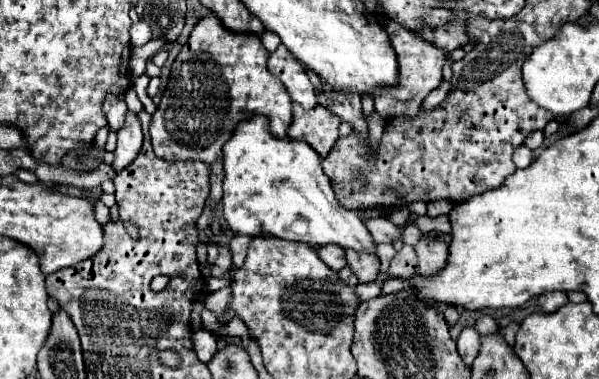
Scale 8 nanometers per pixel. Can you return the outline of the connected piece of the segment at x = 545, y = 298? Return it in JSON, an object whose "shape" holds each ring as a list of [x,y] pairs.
{"shape":[[[549,291],[549,293],[543,293],[539,299],[537,299],[539,307],[545,311],[545,313],[551,313],[551,311],[557,311],[561,305],[567,303],[567,295],[563,291]]]}

